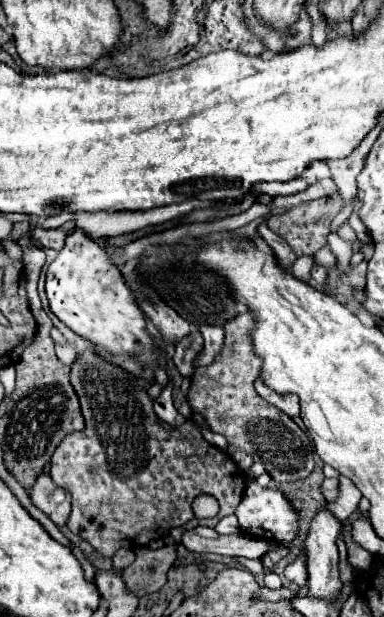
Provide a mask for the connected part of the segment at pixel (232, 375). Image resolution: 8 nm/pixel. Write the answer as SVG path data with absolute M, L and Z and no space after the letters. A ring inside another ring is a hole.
M249 312L239 314L231 322L225 322L223 330L225 330L225 344L223 344L221 352L215 356L215 360L209 366L203 366L191 378L191 390L187 394L191 410L195 414L203 416L203 420L207 422L211 432L225 436L229 446L235 446L235 448L247 452L249 456L253 456L255 462L263 464L265 472L271 476L273 482L283 484L283 482L299 482L299 480L307 478L313 470L313 444L311 444L309 436L287 414L283 414L279 408L275 408L269 402L265 402L263 398L259 398L259 394L255 392L255 386L253 386L257 380L259 368L261 368L261 358L253 354L251 338L249 338L249 334L253 330L253 316Z

